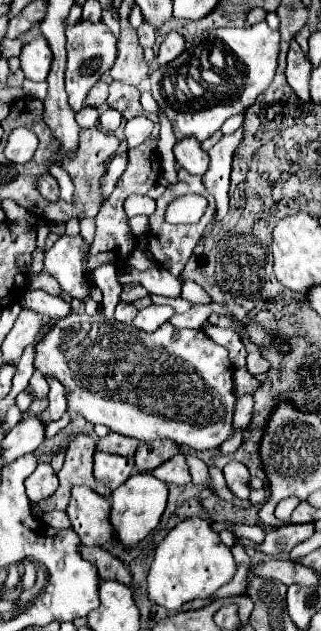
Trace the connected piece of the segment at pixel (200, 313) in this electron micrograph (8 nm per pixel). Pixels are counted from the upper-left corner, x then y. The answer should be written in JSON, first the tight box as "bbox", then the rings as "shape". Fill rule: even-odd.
{"bbox":[169,303,217,329],"shape":[[[195,303],[188,311],[181,314],[174,314],[169,323],[178,329],[201,329],[203,323],[207,323],[207,317],[211,313],[215,313],[215,305],[217,303],[209,303],[209,305],[201,305],[201,303]]]}

